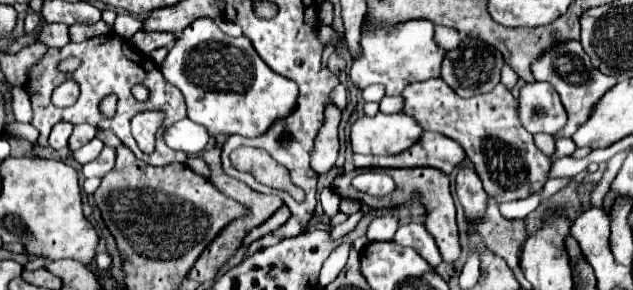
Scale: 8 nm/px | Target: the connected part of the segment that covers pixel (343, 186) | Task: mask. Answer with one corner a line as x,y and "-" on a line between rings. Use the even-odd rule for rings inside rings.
349,172
345,176
337,176
333,182
333,190
341,194
341,198
349,198
349,182
357,176
357,172

